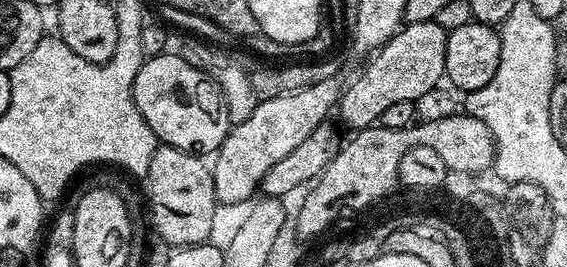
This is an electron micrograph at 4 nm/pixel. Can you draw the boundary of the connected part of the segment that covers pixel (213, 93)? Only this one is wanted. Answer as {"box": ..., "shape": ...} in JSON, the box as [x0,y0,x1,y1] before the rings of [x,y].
{"box":[133,54,231,154],"shape":[[[180,54],[169,55],[150,56],[145,60],[133,83],[134,101],[162,145],[182,148],[185,152],[194,154],[216,153],[231,127],[225,103],[221,100],[221,89],[213,83],[208,71],[202,70],[196,64],[190,64]]]}

